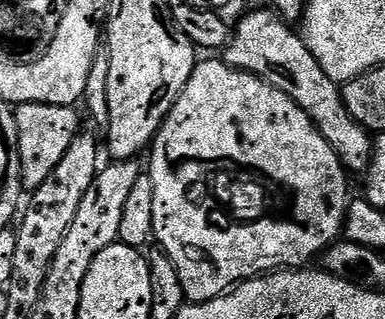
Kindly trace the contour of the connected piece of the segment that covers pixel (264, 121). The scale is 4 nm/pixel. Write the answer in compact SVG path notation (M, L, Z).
M204 57L197 62L195 69L190 73L190 81L186 81L186 85L182 89L182 93L176 98L175 105L168 111L168 116L164 118L160 125L160 131L150 148L150 156L152 160L149 161L148 167L146 163L146 174L152 178L154 185L154 229L152 234L159 250L165 251L170 257L170 261L178 269L178 281L182 281L182 289L184 290L184 298L188 303L205 303L211 299L217 299L218 296L225 294L229 289L241 284L245 279L255 279L256 276L265 273L271 273L277 269L300 269L308 263L312 258L323 256L324 251L331 247L333 243L341 238L344 230L344 218L348 212L348 205L350 202L350 194L348 195L348 179L350 179L349 172L344 170L340 163L338 153L334 153L334 149L330 145L330 141L326 141L326 137L322 137L322 133L314 125L314 121L310 121L310 117L306 112L299 107L294 101L290 101L290 97L286 97L286 93L282 93L278 89L274 89L272 83L267 83L265 79L258 78L257 75L252 75L248 71L239 71L237 67L232 67L230 64L224 62L220 57Z

